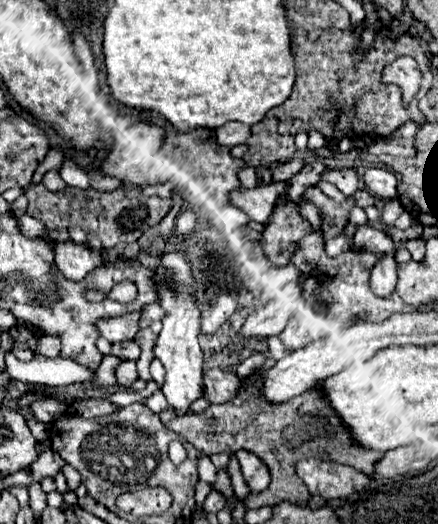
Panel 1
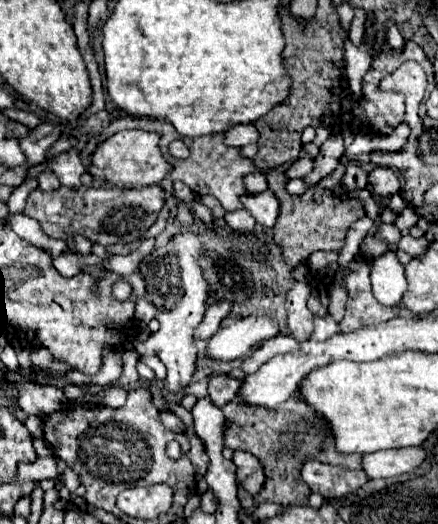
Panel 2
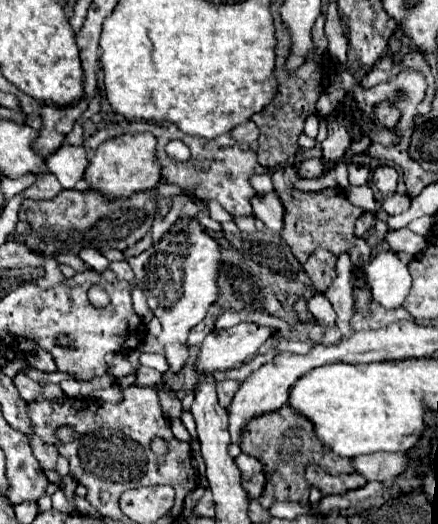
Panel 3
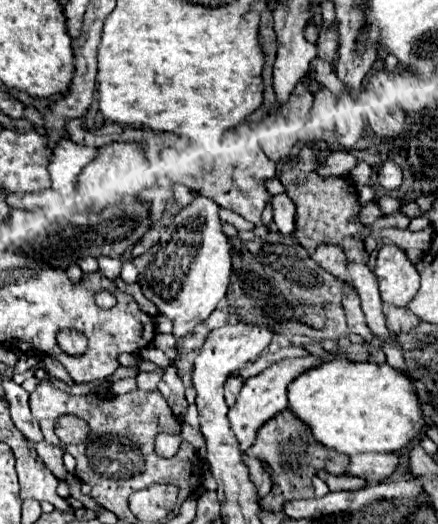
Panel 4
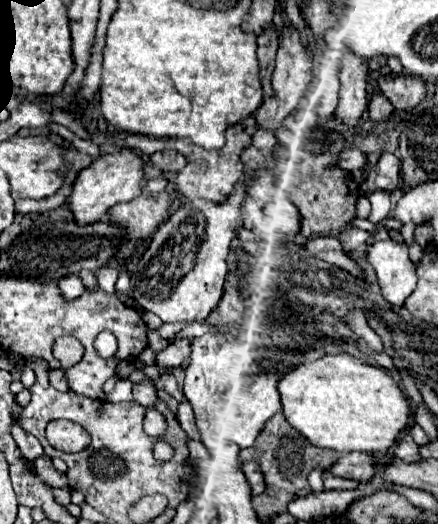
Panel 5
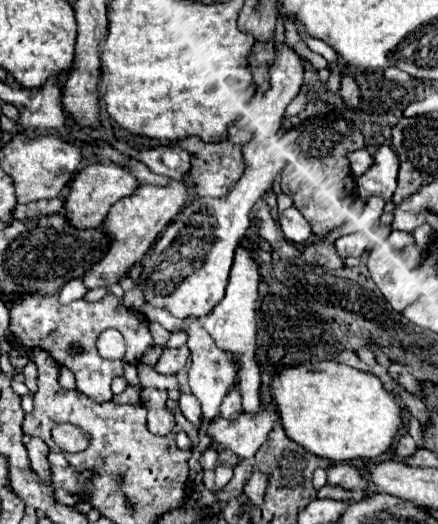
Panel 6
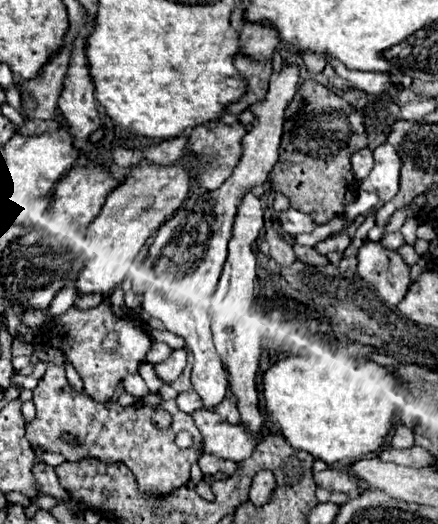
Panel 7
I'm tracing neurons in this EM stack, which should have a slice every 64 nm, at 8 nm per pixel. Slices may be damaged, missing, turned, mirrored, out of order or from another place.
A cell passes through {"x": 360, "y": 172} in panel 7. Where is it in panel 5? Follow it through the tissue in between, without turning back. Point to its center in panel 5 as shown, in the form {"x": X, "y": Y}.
{"x": 352, "y": 159}

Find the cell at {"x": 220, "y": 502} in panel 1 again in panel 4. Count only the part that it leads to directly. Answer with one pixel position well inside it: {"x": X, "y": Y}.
{"x": 208, "y": 507}

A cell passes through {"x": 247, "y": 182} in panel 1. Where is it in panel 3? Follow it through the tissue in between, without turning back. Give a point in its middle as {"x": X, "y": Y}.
{"x": 263, "y": 183}

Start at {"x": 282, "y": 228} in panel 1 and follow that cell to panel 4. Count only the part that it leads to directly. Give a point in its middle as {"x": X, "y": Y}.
{"x": 328, "y": 209}

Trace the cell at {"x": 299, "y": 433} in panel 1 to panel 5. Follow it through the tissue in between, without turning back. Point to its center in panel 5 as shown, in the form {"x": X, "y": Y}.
{"x": 286, "y": 458}

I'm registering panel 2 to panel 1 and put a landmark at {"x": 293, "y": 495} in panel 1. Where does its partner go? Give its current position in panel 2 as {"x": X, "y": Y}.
{"x": 290, "y": 492}

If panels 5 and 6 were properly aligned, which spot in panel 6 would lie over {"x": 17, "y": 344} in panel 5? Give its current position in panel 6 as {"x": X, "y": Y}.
{"x": 21, "y": 343}

